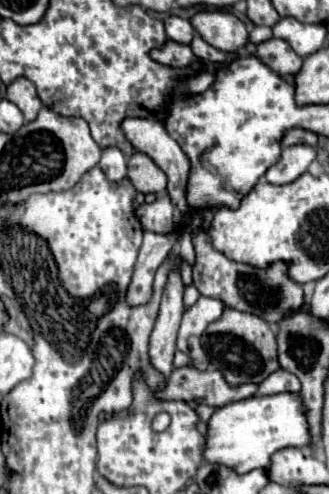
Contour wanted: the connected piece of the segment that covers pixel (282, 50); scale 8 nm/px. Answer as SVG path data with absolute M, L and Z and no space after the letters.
M268 40L258 46L258 58L276 74L292 76L302 68L302 58L284 40Z

